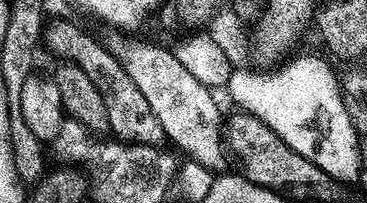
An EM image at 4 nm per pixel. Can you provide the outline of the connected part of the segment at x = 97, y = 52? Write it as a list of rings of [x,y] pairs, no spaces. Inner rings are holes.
[[[56,18],[47,23],[42,39],[43,49],[60,57],[61,63],[77,66],[90,76],[94,88],[102,92],[102,101],[106,104],[106,116],[110,116],[110,131],[119,141],[138,146],[160,146],[165,141],[162,124],[158,124],[158,116],[150,109],[146,96],[142,96],[138,84],[126,76],[126,68],[118,64],[118,60],[108,51],[107,45],[96,38],[91,38],[80,26],[67,22],[64,18]]]

